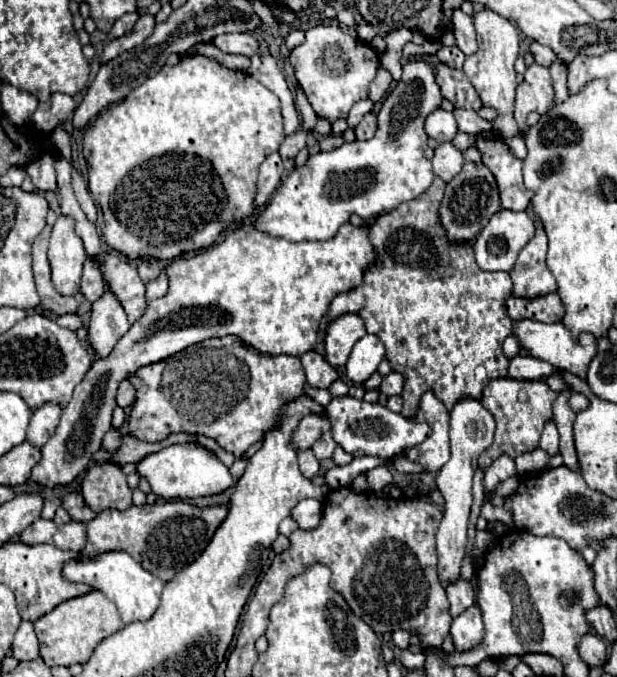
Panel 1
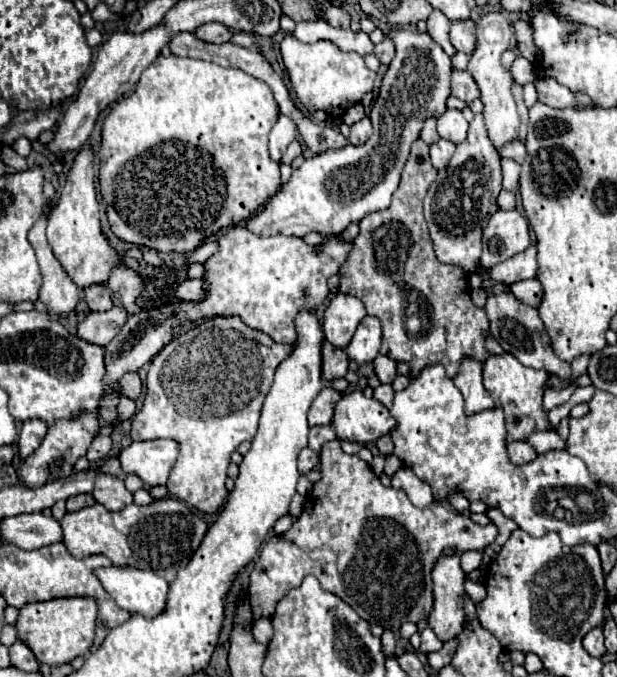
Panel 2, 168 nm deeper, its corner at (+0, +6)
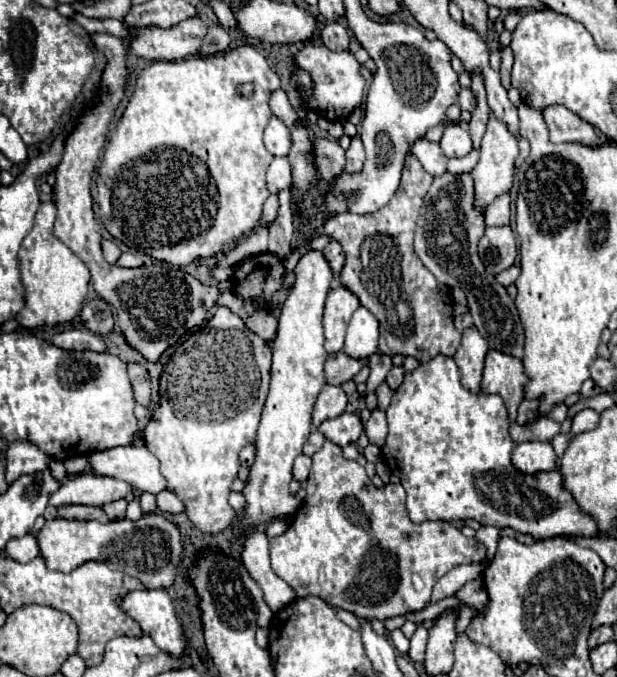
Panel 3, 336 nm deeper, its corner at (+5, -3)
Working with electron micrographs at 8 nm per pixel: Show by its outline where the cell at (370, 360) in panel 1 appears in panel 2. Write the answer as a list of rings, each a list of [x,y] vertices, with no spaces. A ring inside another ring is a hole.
[[[365,316],[345,352],[353,362],[361,366],[365,362],[371,362],[379,354],[379,348],[381,348],[381,324],[373,316]]]

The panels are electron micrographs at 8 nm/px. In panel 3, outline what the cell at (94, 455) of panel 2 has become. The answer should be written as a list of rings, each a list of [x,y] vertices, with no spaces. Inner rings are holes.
[[[72,457],[72,459],[66,459],[64,461],[64,467],[66,467],[66,473],[72,477],[72,475],[80,475],[88,465],[88,459],[86,457]]]

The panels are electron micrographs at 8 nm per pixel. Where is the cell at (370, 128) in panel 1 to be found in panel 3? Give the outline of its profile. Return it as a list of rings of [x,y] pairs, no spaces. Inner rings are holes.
[[[352,137],[350,149],[346,151],[346,173],[360,173],[364,165],[364,145],[358,137]]]

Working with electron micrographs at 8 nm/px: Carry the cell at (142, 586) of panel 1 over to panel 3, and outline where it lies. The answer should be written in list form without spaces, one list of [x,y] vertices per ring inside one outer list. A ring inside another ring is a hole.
[[[142,589],[142,591],[130,591],[124,599],[122,599],[122,609],[128,611],[128,615],[132,615],[132,619],[138,621],[138,625],[142,627],[142,631],[146,635],[150,635],[154,639],[154,643],[166,651],[172,657],[186,657],[188,655],[188,643],[184,641],[184,631],[178,619],[178,613],[174,609],[172,599],[168,597],[168,593],[164,589]]]

